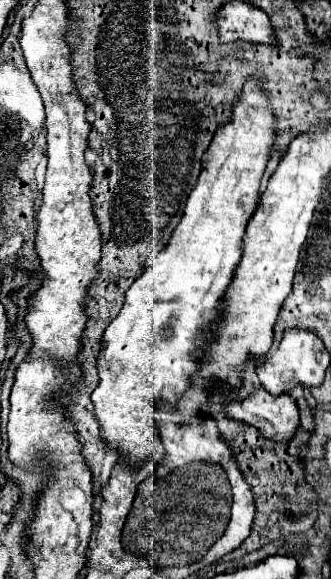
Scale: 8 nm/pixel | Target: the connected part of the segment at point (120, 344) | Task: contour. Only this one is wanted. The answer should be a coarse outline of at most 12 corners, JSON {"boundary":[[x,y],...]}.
{"boundary":[[257,79],[169,243],[127,289],[91,399],[133,467],[191,385],[255,213],[275,115]]}

